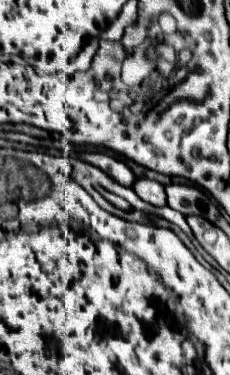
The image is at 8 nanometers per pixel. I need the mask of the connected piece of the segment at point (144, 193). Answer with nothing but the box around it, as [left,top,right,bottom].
[132,178,166,206]

